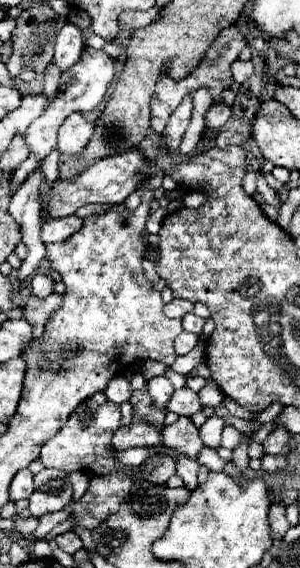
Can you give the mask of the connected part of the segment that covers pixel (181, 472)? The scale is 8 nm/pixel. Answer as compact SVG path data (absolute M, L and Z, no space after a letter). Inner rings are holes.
M177 457L177 475L183 479L189 491L197 489L197 469L199 469L199 463L195 459Z

